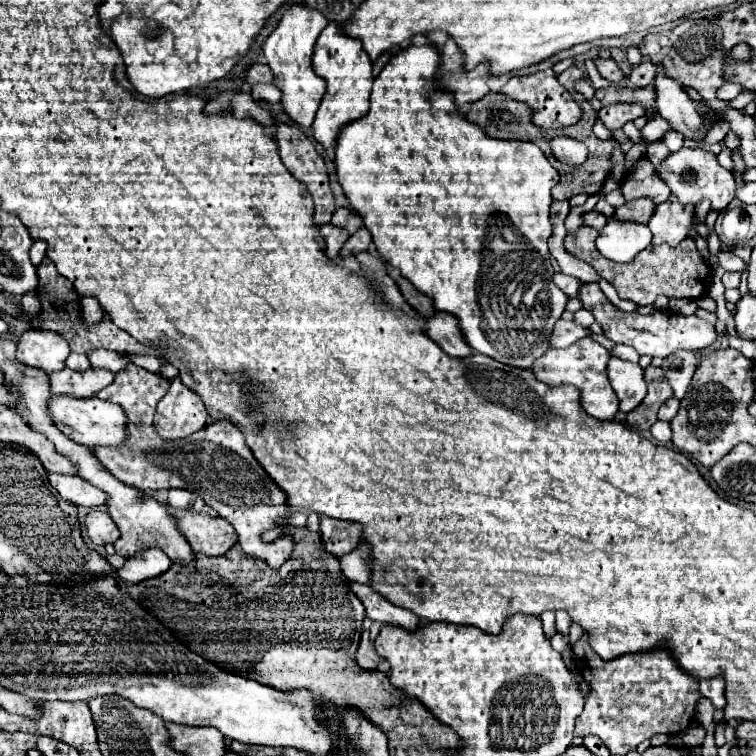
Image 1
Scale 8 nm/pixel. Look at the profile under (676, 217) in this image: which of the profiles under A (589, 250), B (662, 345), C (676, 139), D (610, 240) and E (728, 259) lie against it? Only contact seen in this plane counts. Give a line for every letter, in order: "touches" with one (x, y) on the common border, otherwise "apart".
A: touches (668, 244)
B: apart
C: apart
D: touches (651, 233)
E: apart

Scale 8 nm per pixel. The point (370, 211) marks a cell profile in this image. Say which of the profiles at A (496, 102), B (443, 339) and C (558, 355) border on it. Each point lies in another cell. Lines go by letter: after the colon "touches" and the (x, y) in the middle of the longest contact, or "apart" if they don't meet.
A: touches (496, 138)
B: touches (459, 328)
C: touches (538, 358)

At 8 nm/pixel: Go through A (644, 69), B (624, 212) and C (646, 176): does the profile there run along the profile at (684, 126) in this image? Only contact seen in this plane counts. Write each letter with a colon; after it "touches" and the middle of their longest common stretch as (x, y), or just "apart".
A: touches (655, 75)
B: apart
C: apart

